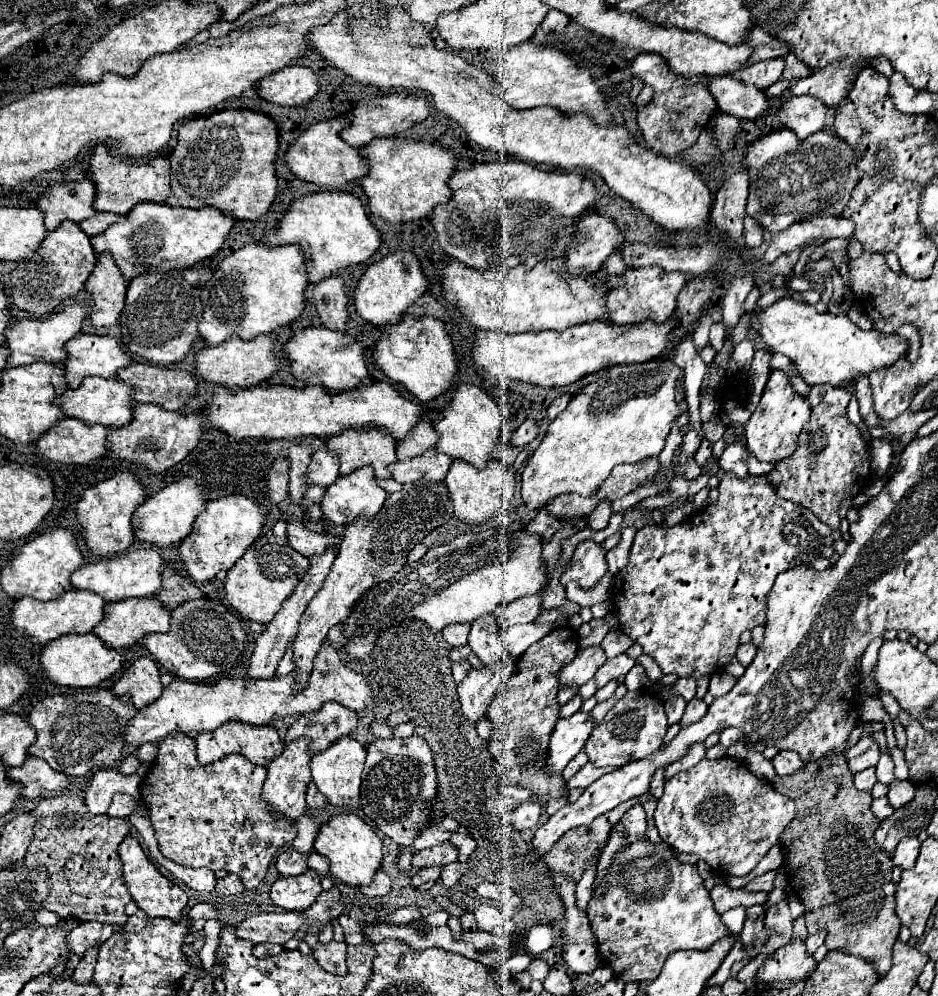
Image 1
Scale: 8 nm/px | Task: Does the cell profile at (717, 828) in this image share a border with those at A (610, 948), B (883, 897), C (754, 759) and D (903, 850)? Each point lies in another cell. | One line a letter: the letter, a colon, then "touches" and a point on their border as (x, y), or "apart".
A: touches (669, 846)
B: touches (791, 800)
C: touches (755, 773)
D: apart

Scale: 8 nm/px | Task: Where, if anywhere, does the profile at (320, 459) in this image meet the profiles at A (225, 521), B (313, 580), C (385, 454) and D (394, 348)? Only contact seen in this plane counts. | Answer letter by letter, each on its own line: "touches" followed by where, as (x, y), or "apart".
A: apart
B: apart
C: touches (336, 455)
D: apart

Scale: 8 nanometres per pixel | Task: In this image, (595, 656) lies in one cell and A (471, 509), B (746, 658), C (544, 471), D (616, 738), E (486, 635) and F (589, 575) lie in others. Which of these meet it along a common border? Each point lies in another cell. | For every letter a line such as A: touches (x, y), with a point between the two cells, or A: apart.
A: apart
B: apart
C: apart
D: apart
E: apart
F: apart

